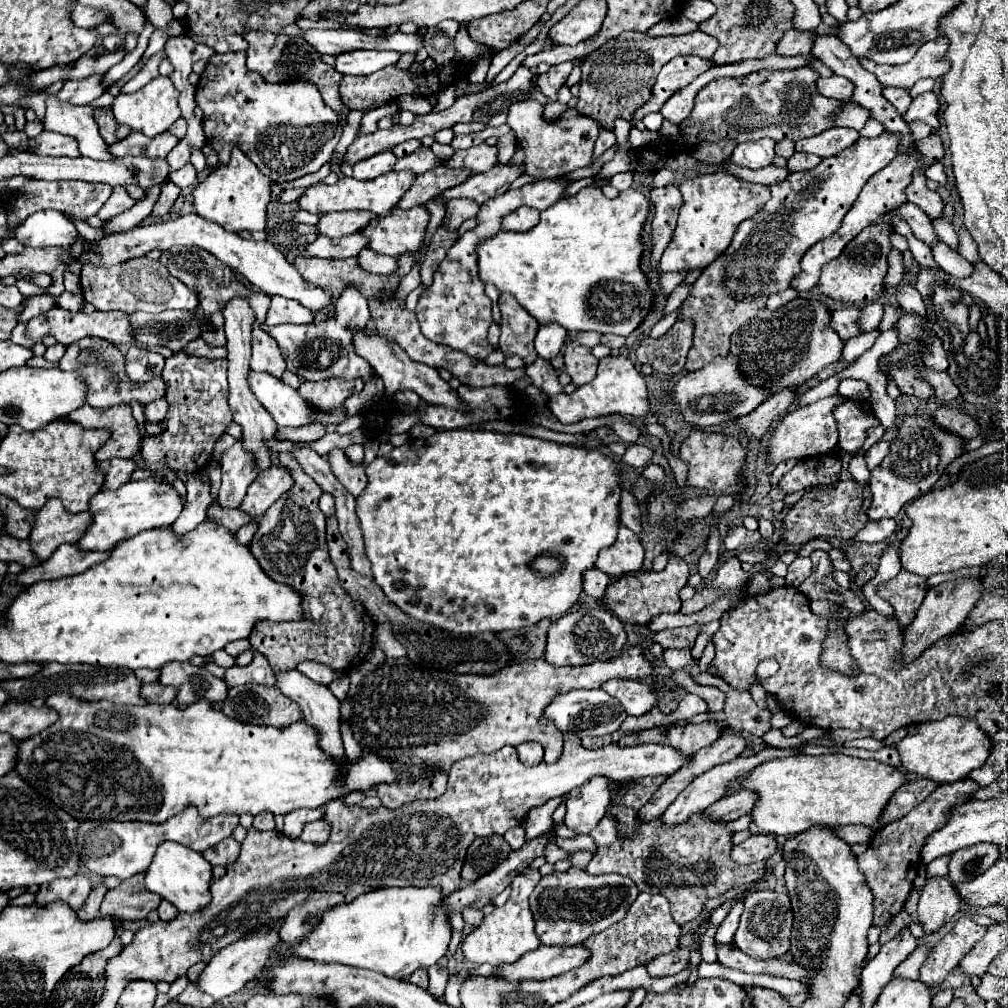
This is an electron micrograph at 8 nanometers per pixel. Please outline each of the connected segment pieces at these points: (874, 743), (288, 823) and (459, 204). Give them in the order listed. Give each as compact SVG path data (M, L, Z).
M867 737L863 739L856 739L852 741L847 741L844 743L845 747L855 747L855 748L862 748L866 750L878 750L882 748L884 745L882 741L876 740L873 737Z
M297 809L297 811L291 811L289 815L285 815L285 827L283 827L283 835L291 837L291 839L299 839L305 823L311 823L311 821L317 821L323 817L323 809L317 809L317 811L305 811L305 809Z
M449 199L447 203L447 227L453 231L457 229L465 217L469 219L471 215L477 215L479 203L473 199Z

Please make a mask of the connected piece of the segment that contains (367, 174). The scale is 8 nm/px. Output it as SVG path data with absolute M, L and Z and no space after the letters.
M381 151L369 159L363 159L359 163L353 165L353 177L359 179L359 181L369 181L369 179L375 179L383 173L389 173L393 171L395 167L395 155L391 151Z

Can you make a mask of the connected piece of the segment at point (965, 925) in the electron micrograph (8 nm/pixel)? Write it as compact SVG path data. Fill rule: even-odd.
M969 915L959 917L953 923L951 931L931 949L929 957L919 969L919 981L925 983L927 987L939 985L983 935L985 927L975 923Z

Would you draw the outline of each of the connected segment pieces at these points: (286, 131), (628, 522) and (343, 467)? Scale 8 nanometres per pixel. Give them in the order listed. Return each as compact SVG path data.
M217 53L197 83L197 105L203 109L203 131L207 143L217 151L219 161L227 163L231 149L239 145L243 153L275 183L285 183L299 179L307 173L319 171L325 163L329 163L335 145L341 137L339 115L321 99L315 83L309 81L287 81L287 83L267 83L255 71L249 71L245 65L245 53Z
M629 491L621 493L621 523L625 527L629 527L633 533L637 533L637 537L641 537L641 509L639 503L635 501L635 497Z
M333 449L329 455L327 455L331 467L333 467L333 473L337 475L337 479L343 483L343 487L357 499L365 487L367 487L367 475L365 475L365 467L357 467L353 465L345 453L341 449Z

